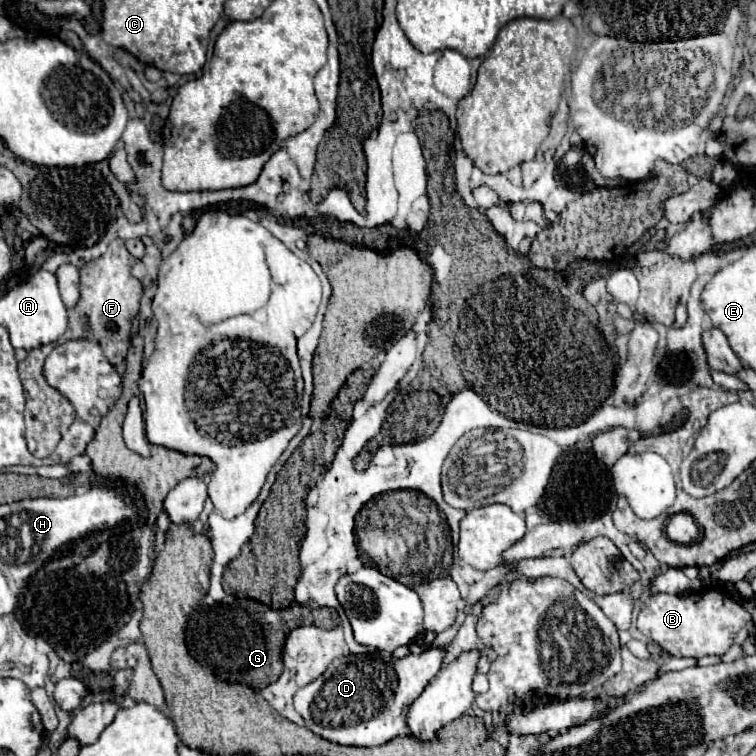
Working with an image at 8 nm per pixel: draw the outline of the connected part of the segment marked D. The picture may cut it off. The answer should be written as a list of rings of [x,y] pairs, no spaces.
[[[429,647],[421,655],[407,655],[403,659],[391,659],[385,661],[381,655],[375,653],[361,653],[361,655],[347,655],[337,657],[327,671],[297,691],[295,695],[295,709],[305,719],[305,725],[321,735],[327,741],[339,743],[339,745],[357,745],[357,747],[375,747],[383,745],[399,735],[407,733],[407,711],[409,705],[423,693],[427,683],[439,673],[443,657],[447,649],[443,647]]]

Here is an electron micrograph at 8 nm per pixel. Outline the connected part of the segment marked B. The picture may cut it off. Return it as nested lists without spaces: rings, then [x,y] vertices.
[[[649,581],[643,587],[641,601],[643,609],[637,615],[637,629],[647,635],[651,641],[659,643],[669,655],[673,657],[705,657],[705,655],[725,655],[733,645],[735,635],[751,621],[751,613],[725,595],[719,589],[703,589],[693,593],[681,595],[667,595],[667,593],[651,593]]]

